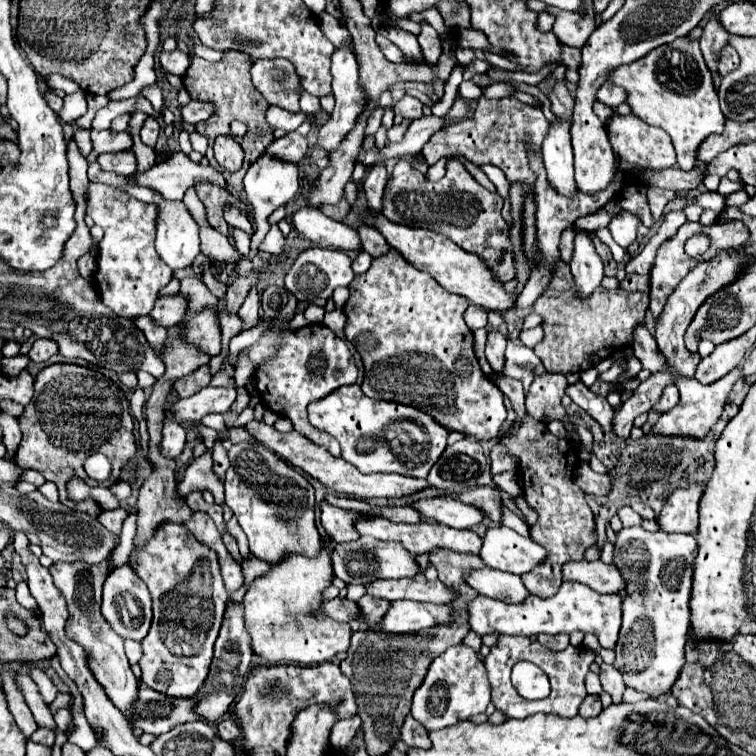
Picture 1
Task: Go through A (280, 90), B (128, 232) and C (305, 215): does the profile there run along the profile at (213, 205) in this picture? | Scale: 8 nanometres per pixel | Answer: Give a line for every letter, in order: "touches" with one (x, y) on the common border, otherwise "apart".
A: apart
B: apart
C: apart

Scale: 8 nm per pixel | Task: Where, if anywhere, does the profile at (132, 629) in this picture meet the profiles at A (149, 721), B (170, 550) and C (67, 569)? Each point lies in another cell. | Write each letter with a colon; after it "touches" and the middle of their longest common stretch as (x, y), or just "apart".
A: apart
B: touches (150, 598)
C: touches (102, 613)

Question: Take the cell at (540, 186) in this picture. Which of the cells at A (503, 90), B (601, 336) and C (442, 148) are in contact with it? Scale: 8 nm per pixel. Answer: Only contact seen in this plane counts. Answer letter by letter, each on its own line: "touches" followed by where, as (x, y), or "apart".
A: apart
B: touches (549, 282)
C: touches (528, 161)

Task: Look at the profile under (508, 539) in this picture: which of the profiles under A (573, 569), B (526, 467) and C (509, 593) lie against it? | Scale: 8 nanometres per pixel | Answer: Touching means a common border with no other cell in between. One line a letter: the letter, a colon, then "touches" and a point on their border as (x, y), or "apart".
A: apart
B: touches (546, 555)
C: touches (503, 570)

